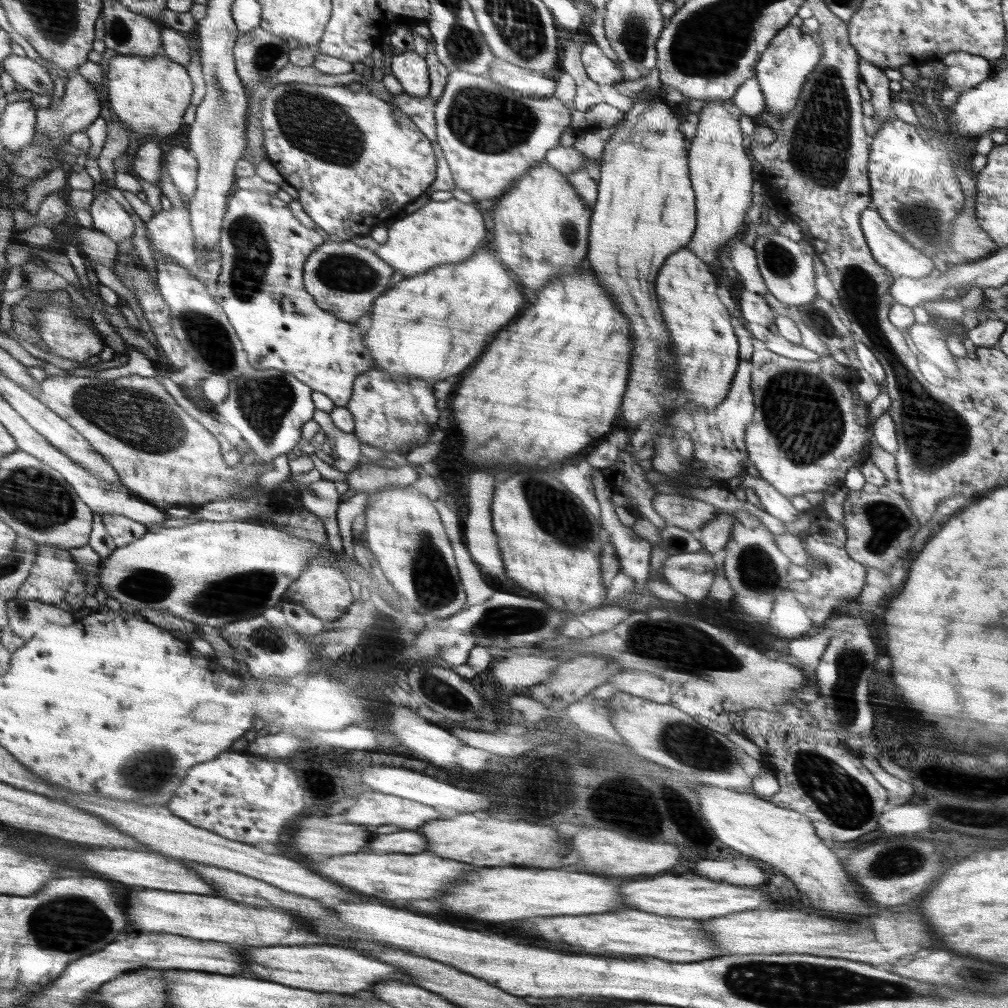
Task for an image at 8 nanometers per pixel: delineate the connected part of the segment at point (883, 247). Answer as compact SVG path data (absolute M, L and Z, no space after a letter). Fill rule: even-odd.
M869 206L860 213L860 216L863 236L867 246L871 250L874 260L876 260L880 266L887 268L892 273L896 272L896 274L900 274L900 276L908 276L915 279L928 277L931 274L935 268L932 259L921 250L908 244L898 232L894 232L892 227L886 224L886 221L875 208Z

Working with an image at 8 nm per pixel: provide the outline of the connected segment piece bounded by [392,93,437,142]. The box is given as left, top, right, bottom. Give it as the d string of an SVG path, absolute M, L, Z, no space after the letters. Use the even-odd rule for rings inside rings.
M402 93L392 96L392 104L400 108L402 113L408 114L413 122L420 123L419 127L428 140L436 140L435 111L436 101L432 97L417 98Z

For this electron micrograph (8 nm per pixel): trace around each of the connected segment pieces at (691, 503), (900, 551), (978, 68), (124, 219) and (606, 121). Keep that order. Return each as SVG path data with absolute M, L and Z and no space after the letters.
M657 494L654 498L655 511L668 524L697 533L722 512L715 510L707 502L692 499L680 494Z
M865 483L861 490L847 492L843 515L843 526L847 534L845 549L852 560L866 568L875 568L889 574L898 558L906 560L910 556L908 550L914 548L913 536L918 532L920 523L911 511L908 500L900 493L886 485Z
M954 51L943 56L940 61L945 66L941 75L941 84L947 88L968 90L992 74L988 59L969 52Z
M102 189L102 192L95 196L89 211L94 229L106 234L114 243L124 243L132 238L132 218L106 190Z
M605 102L592 106L588 111L578 111L572 114L572 128L577 132L587 128L609 128L620 125L624 112Z

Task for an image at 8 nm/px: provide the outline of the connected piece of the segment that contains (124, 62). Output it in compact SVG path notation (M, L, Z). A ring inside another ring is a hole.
M115 55L108 64L108 102L118 119L130 125L138 135L168 137L179 132L190 96L195 93L194 82L185 65L170 60L166 55Z

